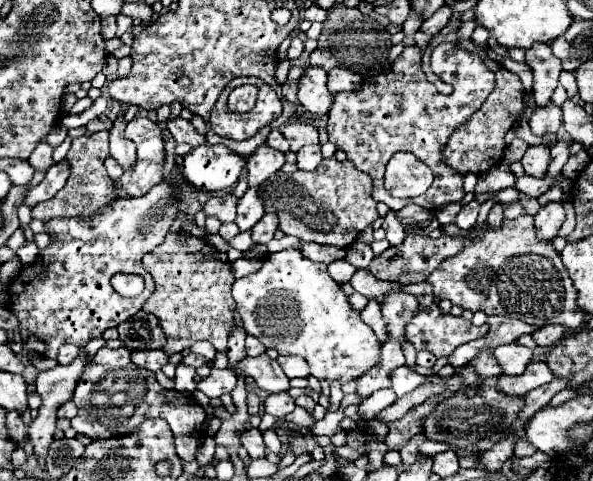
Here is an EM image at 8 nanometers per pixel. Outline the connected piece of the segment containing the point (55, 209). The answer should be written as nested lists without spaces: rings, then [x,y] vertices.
[[[109,130],[95,132],[91,136],[81,136],[73,138],[71,148],[67,152],[67,162],[69,162],[69,178],[67,184],[51,198],[45,202],[39,202],[37,206],[31,208],[31,216],[35,220],[41,220],[43,224],[51,222],[53,218],[81,218],[87,220],[97,210],[103,210],[115,200],[115,184],[109,178],[105,170],[105,158],[109,156]]]

